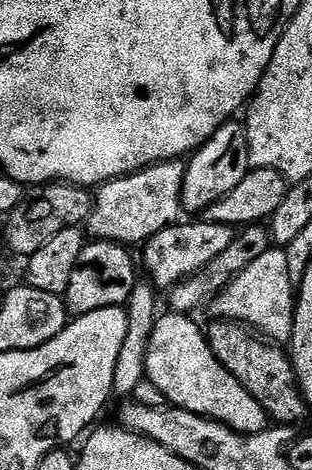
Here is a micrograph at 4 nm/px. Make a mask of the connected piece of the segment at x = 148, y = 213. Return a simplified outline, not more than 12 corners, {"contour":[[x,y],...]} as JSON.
{"contour":[[186,162],[102,183],[84,224],[137,247],[183,213]]}

